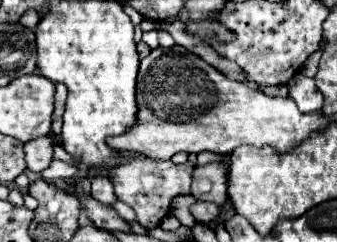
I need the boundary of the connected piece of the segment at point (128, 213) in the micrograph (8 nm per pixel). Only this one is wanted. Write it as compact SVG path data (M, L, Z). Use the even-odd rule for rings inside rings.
M117 201L112 205L112 207L126 221L131 223L136 222L136 214L134 213L134 210L128 205L126 205L126 203Z

